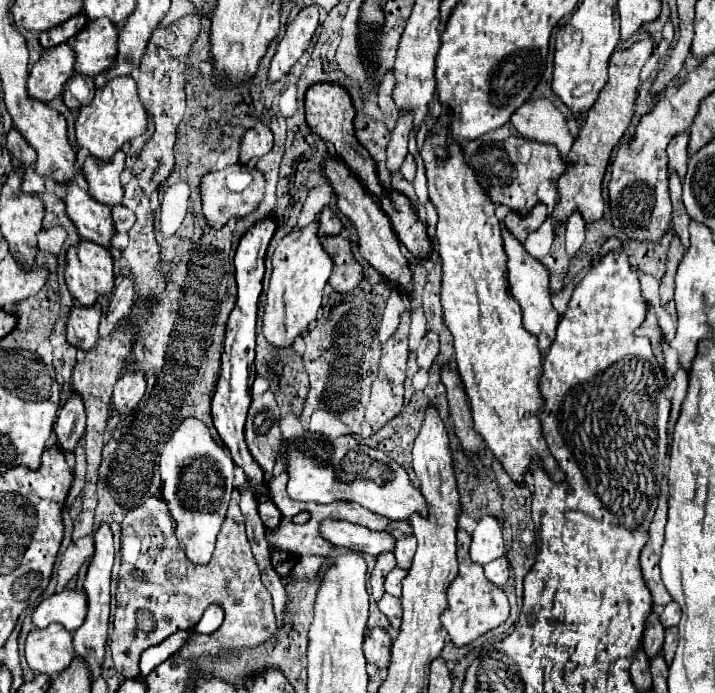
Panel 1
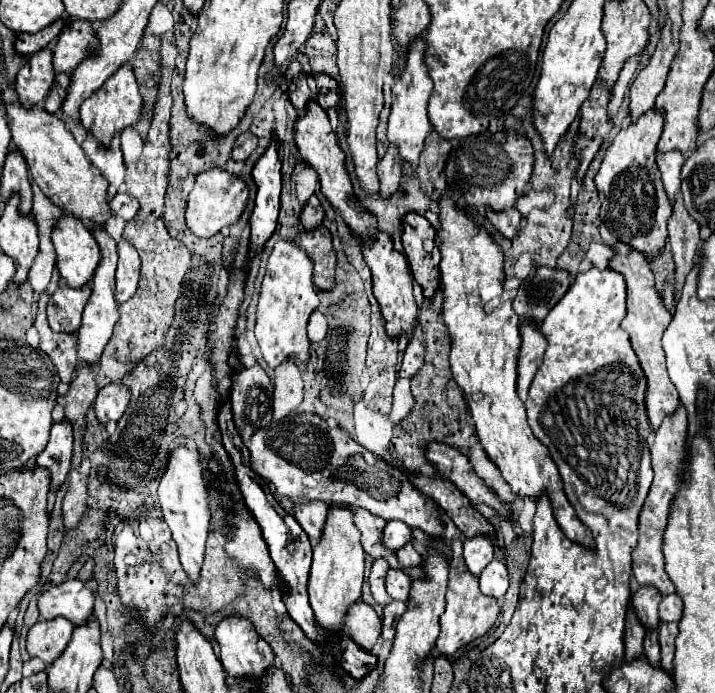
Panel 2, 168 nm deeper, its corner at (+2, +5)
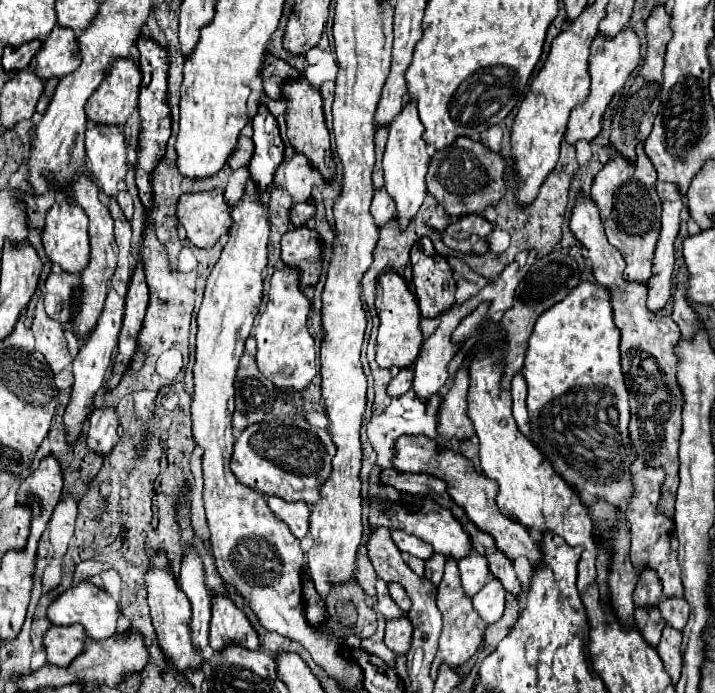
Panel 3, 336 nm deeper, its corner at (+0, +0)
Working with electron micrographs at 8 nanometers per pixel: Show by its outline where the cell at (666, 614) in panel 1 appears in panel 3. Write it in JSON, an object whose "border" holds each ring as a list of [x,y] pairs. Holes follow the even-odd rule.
{"border":[[[665,599],[659,605],[659,611],[665,623],[673,629],[681,629],[689,621],[689,603],[685,599]]]}

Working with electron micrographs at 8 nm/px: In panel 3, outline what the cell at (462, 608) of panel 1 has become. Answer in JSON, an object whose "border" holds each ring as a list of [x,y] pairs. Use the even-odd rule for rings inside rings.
{"border":[[[449,557],[447,565],[445,565],[445,575],[443,581],[439,583],[439,595],[437,595],[437,607],[443,613],[443,633],[439,637],[439,649],[437,649],[437,657],[433,661],[431,667],[431,675],[435,677],[437,667],[441,663],[447,663],[449,667],[457,667],[463,665],[483,643],[485,637],[485,621],[481,621],[479,613],[473,609],[471,597],[465,595],[463,587],[461,587],[461,579],[459,579],[459,569],[457,569],[457,559]]]}

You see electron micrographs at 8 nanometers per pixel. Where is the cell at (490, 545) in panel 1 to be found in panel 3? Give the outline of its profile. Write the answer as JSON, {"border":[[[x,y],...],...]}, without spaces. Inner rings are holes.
{"border":[[[471,551],[467,557],[459,561],[459,571],[461,571],[461,583],[465,593],[473,597],[489,577],[489,563],[483,555],[479,555],[477,551]]]}

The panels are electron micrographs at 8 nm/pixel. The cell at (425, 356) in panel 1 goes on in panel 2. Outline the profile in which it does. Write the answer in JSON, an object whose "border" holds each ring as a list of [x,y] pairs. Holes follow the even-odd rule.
{"border":[[[413,338],[403,354],[403,362],[401,362],[401,370],[399,370],[399,376],[401,378],[413,378],[419,368],[423,366],[423,356],[425,356],[425,348],[423,348],[423,342],[419,338]]]}

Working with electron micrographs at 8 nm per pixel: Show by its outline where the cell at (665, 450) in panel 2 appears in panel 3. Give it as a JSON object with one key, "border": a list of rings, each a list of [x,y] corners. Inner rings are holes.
{"border":[[[645,467],[637,475],[633,475],[633,483],[637,487],[637,495],[629,501],[625,517],[631,527],[631,563],[637,573],[647,569],[655,571],[663,583],[665,597],[683,597],[683,581],[681,581],[681,567],[679,567],[679,539],[675,521],[669,519],[665,513],[657,511],[661,499],[661,487],[665,483],[665,469],[663,467]]]}

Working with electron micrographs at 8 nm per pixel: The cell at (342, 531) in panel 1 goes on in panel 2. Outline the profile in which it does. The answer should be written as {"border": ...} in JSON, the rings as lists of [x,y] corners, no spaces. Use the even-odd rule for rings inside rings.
{"border":[[[291,412],[281,422],[273,422],[269,428],[255,430],[247,448],[251,454],[251,470],[255,470],[255,474],[261,476],[267,484],[273,484],[279,496],[297,502],[293,518],[305,530],[311,544],[319,542],[321,538],[327,504],[359,506],[375,516],[385,518],[387,526],[383,532],[383,544],[389,550],[399,550],[401,546],[409,544],[413,540],[411,528],[419,528],[431,538],[443,536],[445,522],[431,498],[427,500],[423,492],[413,488],[407,476],[401,474],[397,468],[393,468],[391,464],[387,466],[383,460],[377,460],[347,432],[339,428],[329,428],[327,422],[315,414]]]}

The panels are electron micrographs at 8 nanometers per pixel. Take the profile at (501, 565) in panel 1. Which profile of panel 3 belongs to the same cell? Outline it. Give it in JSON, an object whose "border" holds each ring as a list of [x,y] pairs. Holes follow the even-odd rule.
{"border":[[[489,577],[489,581],[485,583],[485,587],[473,597],[473,607],[477,609],[477,613],[481,615],[481,619],[485,623],[495,623],[499,621],[499,617],[503,615],[503,605],[505,605],[505,587],[501,585],[501,581],[497,581],[497,577]]]}

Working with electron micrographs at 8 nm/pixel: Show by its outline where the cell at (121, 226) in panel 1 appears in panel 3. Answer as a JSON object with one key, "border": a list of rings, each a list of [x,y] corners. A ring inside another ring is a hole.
{"border":[[[119,191],[117,203],[119,203],[123,215],[125,215],[127,219],[131,219],[131,217],[133,217],[133,199],[131,199],[131,195],[129,195],[127,191]]]}

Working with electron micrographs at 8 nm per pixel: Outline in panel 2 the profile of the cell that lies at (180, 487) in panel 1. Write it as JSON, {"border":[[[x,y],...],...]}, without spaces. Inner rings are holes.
{"border":[[[179,446],[171,452],[169,466],[159,484],[159,502],[163,510],[163,518],[173,534],[173,540],[179,548],[179,560],[193,586],[199,582],[199,570],[203,564],[205,542],[209,536],[209,490],[205,486],[205,470],[199,462],[199,452],[193,446]]]}

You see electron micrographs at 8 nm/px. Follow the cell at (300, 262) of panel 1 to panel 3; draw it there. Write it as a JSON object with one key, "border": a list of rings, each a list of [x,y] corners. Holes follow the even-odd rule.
{"border":[[[297,267],[277,269],[271,277],[269,301],[259,317],[259,325],[253,335],[257,339],[257,365],[259,371],[283,391],[301,391],[305,389],[317,373],[317,353],[315,341],[307,329],[307,315],[311,311],[309,299],[301,293],[299,287],[301,271]]]}

